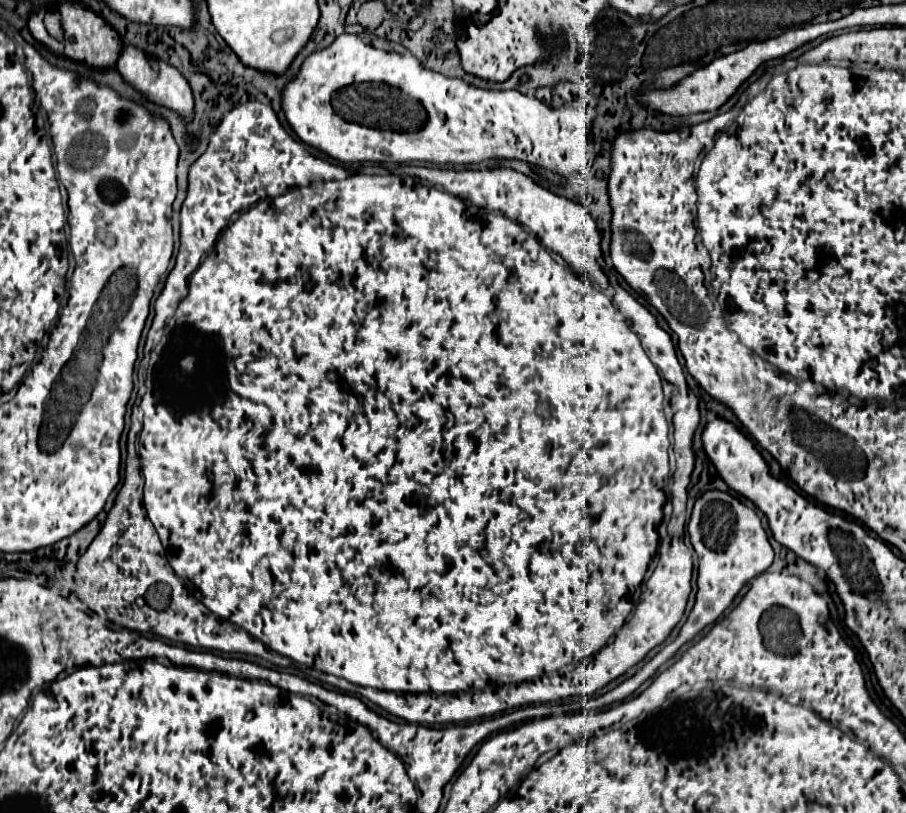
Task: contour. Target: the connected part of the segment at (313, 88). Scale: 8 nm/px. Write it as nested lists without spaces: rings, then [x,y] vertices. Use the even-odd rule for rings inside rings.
[[[364,31],[358,35],[342,33],[328,47],[314,51],[306,57],[300,71],[292,81],[286,83],[282,91],[282,109],[294,133],[308,145],[328,153],[330,157],[342,163],[356,161],[430,161],[430,163],[480,163],[484,159],[522,159],[532,165],[546,167],[556,173],[574,173],[586,165],[588,153],[588,133],[592,127],[594,113],[584,107],[584,103],[568,103],[560,109],[550,109],[542,101],[534,97],[526,97],[520,91],[496,91],[496,89],[480,89],[464,79],[444,77],[432,69],[426,69],[406,47],[400,43],[380,39],[372,31]],[[352,83],[386,83],[404,95],[418,99],[428,113],[426,123],[416,131],[380,131],[370,129],[366,125],[348,123],[342,117],[334,115],[330,97],[338,87],[346,87]]]

